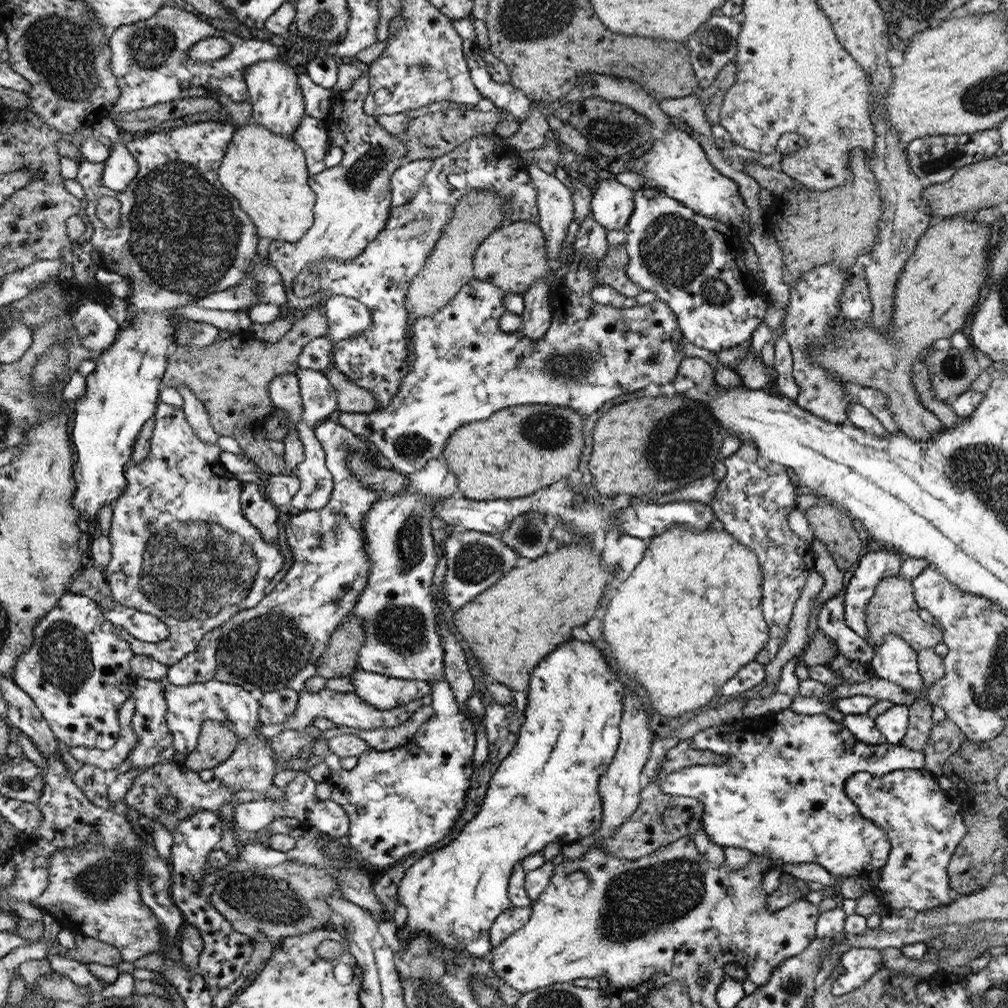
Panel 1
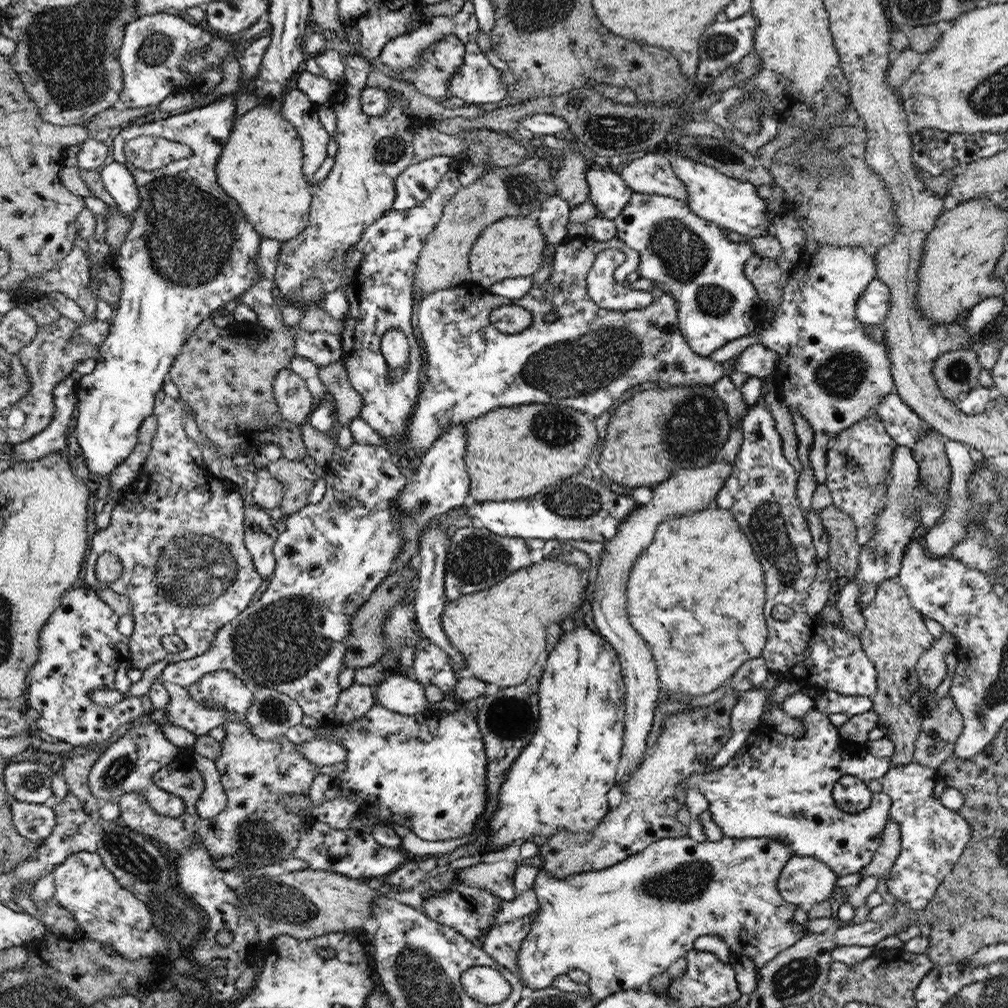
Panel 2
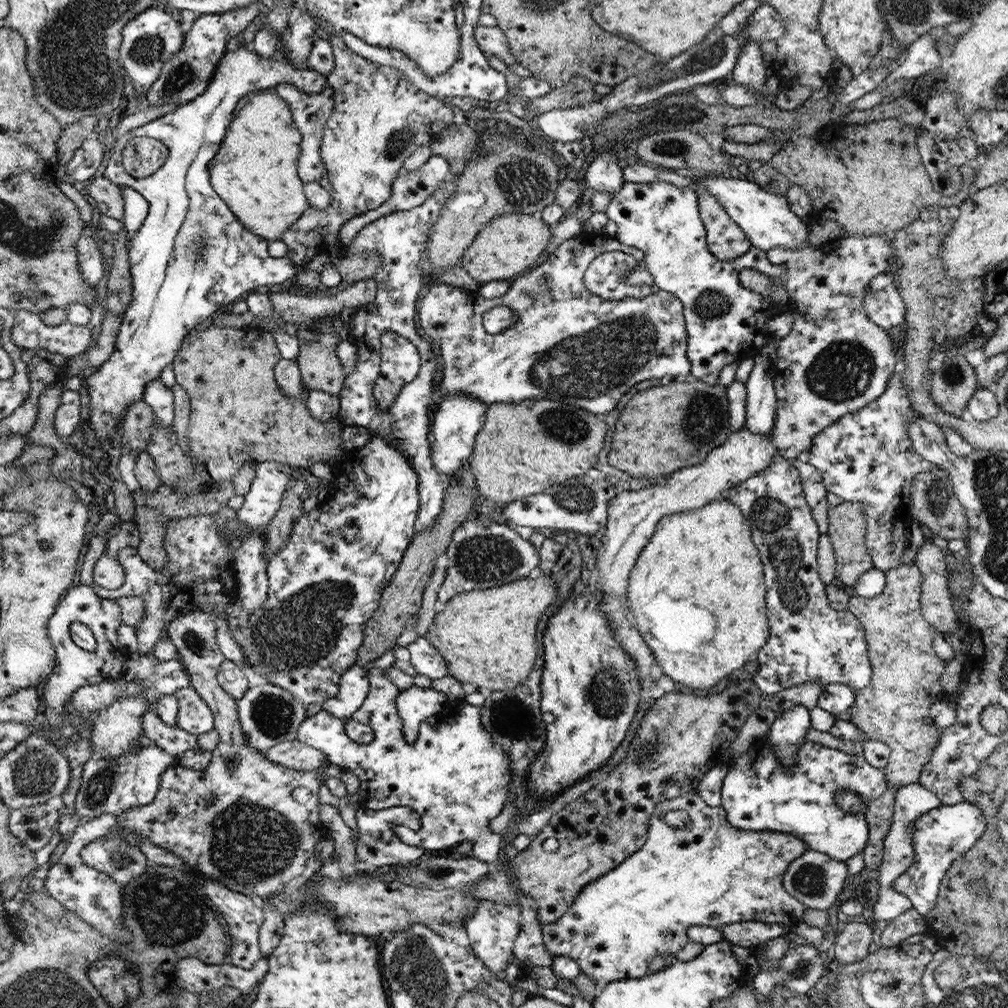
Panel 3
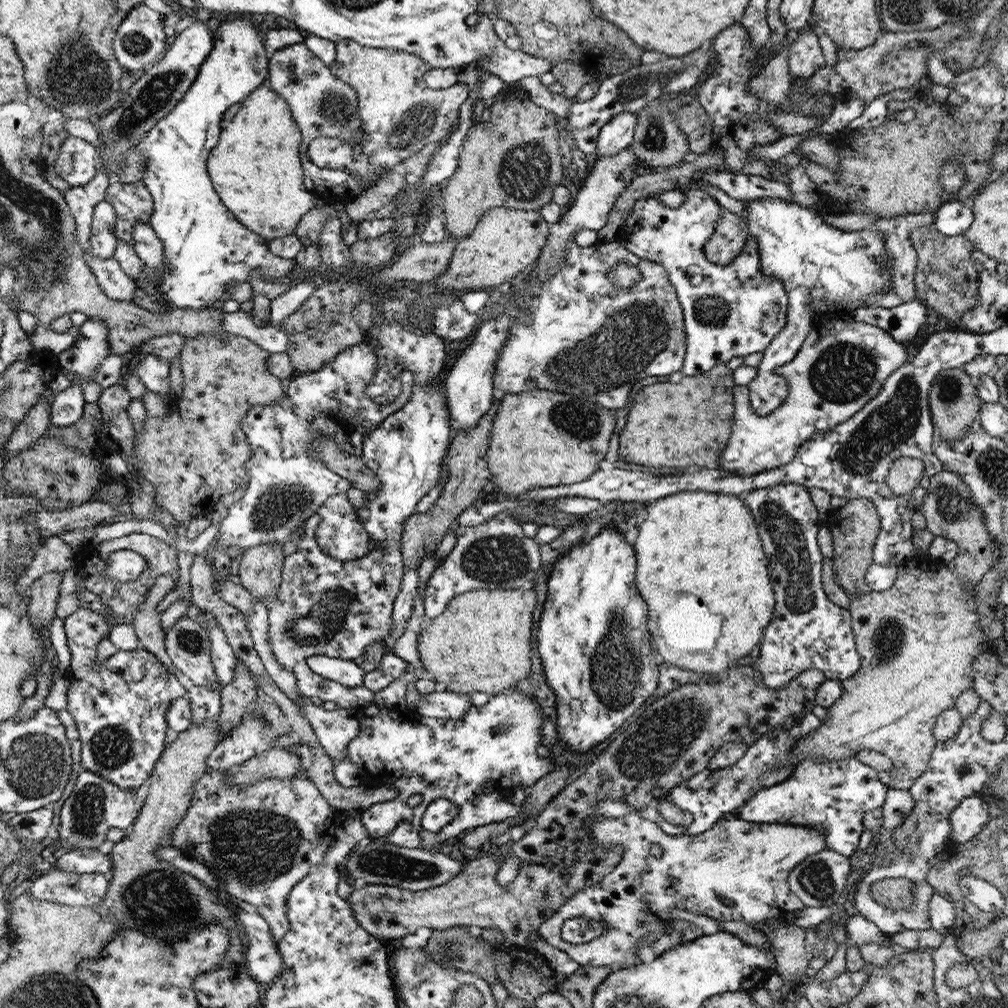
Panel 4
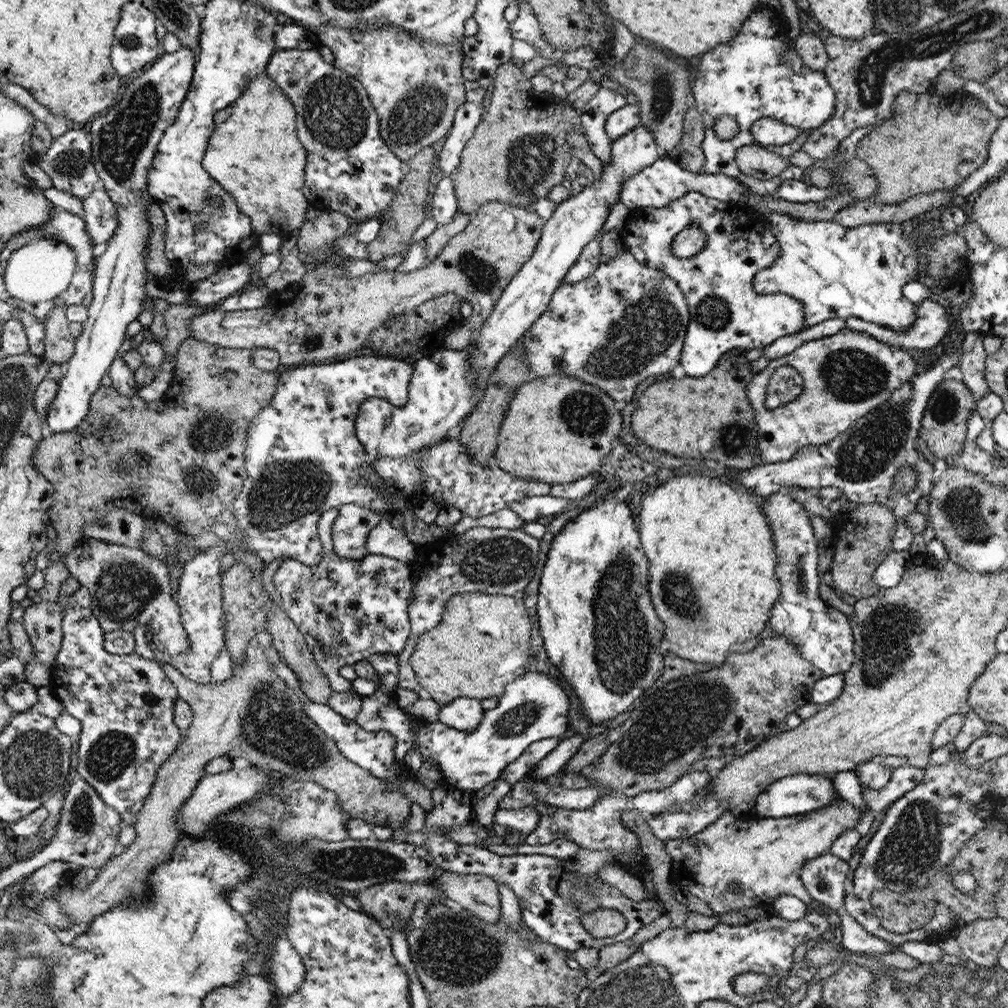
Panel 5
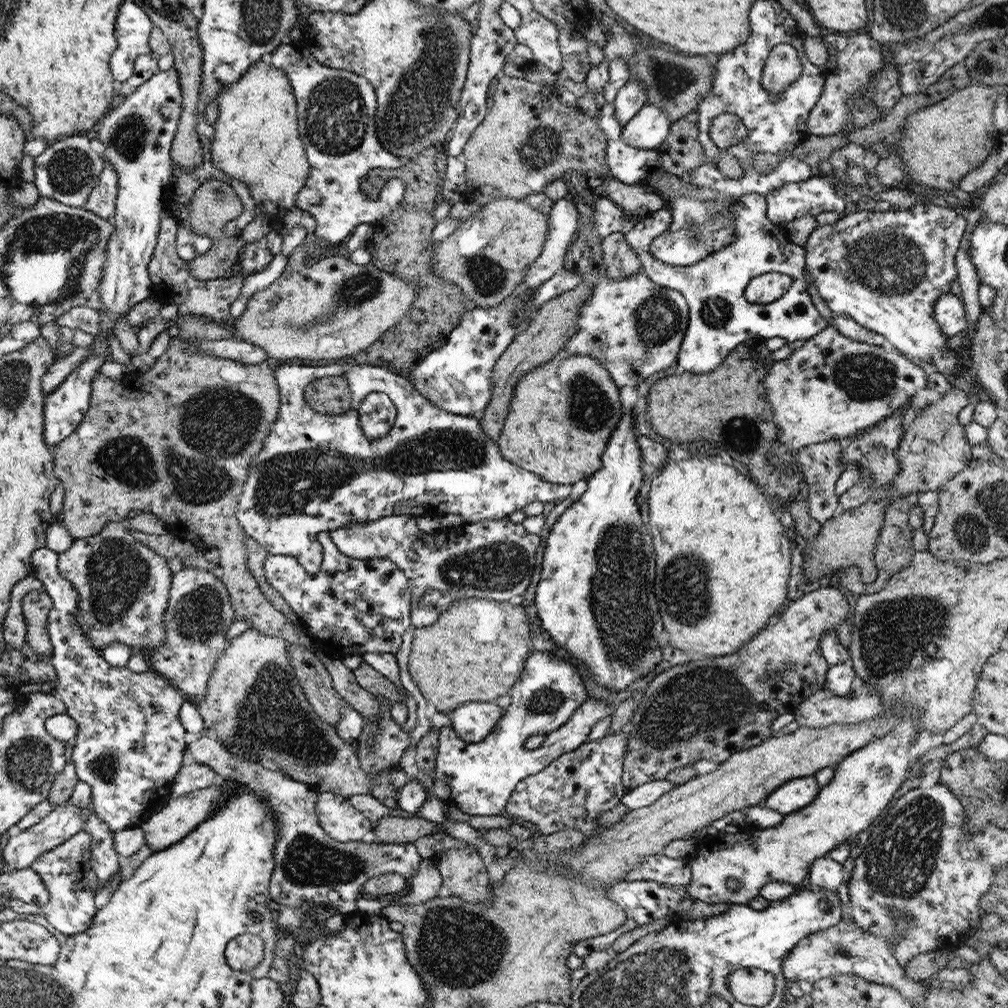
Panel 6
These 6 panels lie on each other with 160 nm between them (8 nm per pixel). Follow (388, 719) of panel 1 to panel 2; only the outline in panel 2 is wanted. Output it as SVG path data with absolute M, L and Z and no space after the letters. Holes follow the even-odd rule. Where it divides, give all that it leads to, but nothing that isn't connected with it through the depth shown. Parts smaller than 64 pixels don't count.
M161 680L162 686L169 692L170 702L167 705L165 720L173 724L173 728L182 728L188 730L196 738L208 735L209 732L224 724L228 717L226 711L220 709L210 709L200 703L197 703L186 688L178 686L173 682ZM353 682L345 690L341 690L334 706L336 723L348 723L361 719L369 712L375 703L374 692L371 686Z

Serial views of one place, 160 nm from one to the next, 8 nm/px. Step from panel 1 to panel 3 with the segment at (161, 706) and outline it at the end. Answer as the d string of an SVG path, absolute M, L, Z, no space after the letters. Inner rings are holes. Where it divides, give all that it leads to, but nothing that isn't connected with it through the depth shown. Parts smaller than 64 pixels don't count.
M150 741L148 746L141 744L137 748L121 754L118 758L111 758L111 760L107 758L90 759L83 766L82 782L74 803L75 813L81 816L82 823L84 823L93 818L98 818L102 814L113 814L116 817L129 808L150 804L159 791L162 773L176 762L177 756L164 752L154 742Z

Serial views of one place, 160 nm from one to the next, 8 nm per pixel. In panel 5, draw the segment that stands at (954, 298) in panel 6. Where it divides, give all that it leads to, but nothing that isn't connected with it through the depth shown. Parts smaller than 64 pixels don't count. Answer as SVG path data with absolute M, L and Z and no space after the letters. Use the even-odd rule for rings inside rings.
M928 298L918 305L915 323L903 332L866 322L864 319L850 316L843 321L848 329L867 332L870 336L894 348L932 349L941 346L947 339L952 326L952 318L946 314L944 306Z

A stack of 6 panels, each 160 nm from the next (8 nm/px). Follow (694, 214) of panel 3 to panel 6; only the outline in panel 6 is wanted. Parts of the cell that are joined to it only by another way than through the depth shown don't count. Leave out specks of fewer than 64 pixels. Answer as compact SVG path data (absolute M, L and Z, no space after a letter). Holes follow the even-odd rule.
M750 193L741 198L738 202L737 218L733 225L735 226L735 237L730 244L716 251L704 259L704 261L690 266L670 266L664 264L650 253L649 246L654 238L665 233L671 225L673 214L671 210L664 205L658 211L646 215L637 221L636 225L628 228L625 233L625 239L632 250L642 262L641 272L649 276L660 286L679 290L686 298L690 298L690 330L686 330L686 342L682 342L680 364L686 371L694 374L704 374L716 370L718 365L725 361L725 358L741 345L744 341L750 341L757 338L785 338L787 342L795 340L808 340L816 334L821 333L828 324L816 309L810 295L808 295L805 281L806 251L804 247L792 244L790 238L786 238L783 232L779 232L779 224L772 222L767 214L767 200L765 195ZM764 273L780 273L790 275L793 278L793 284L784 296L778 300L766 304L751 303L745 297L745 289L749 282Z

